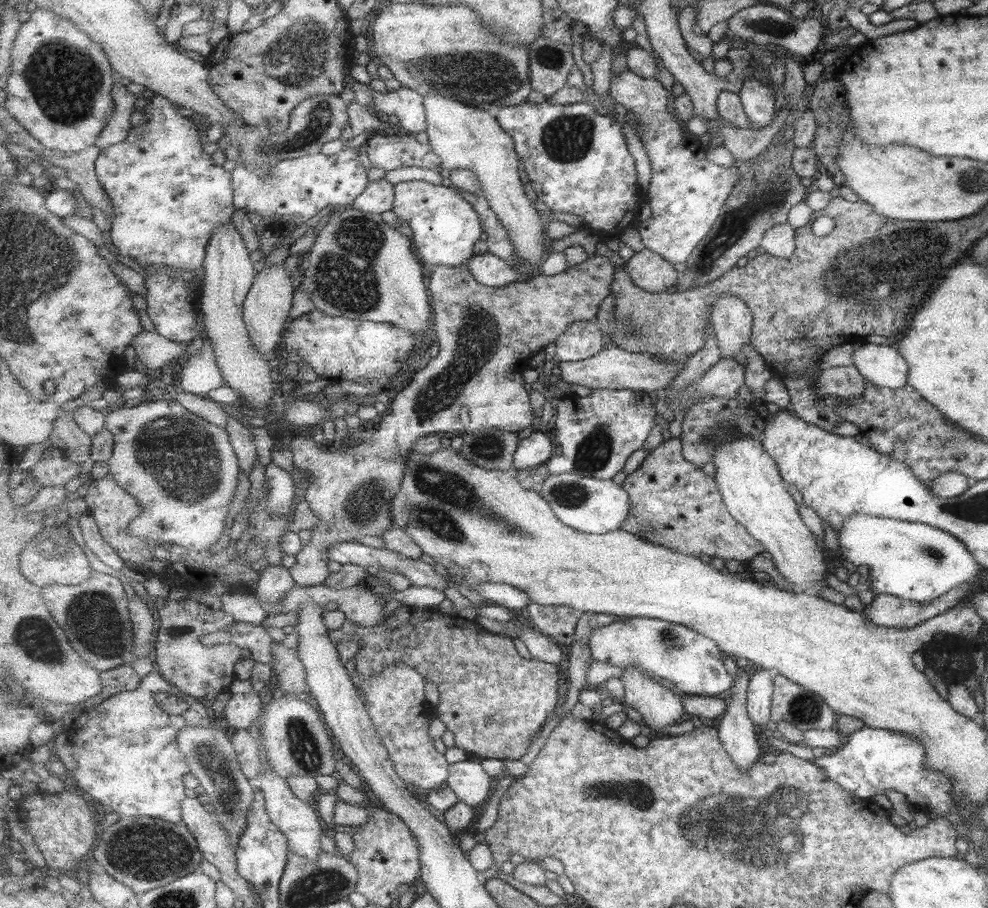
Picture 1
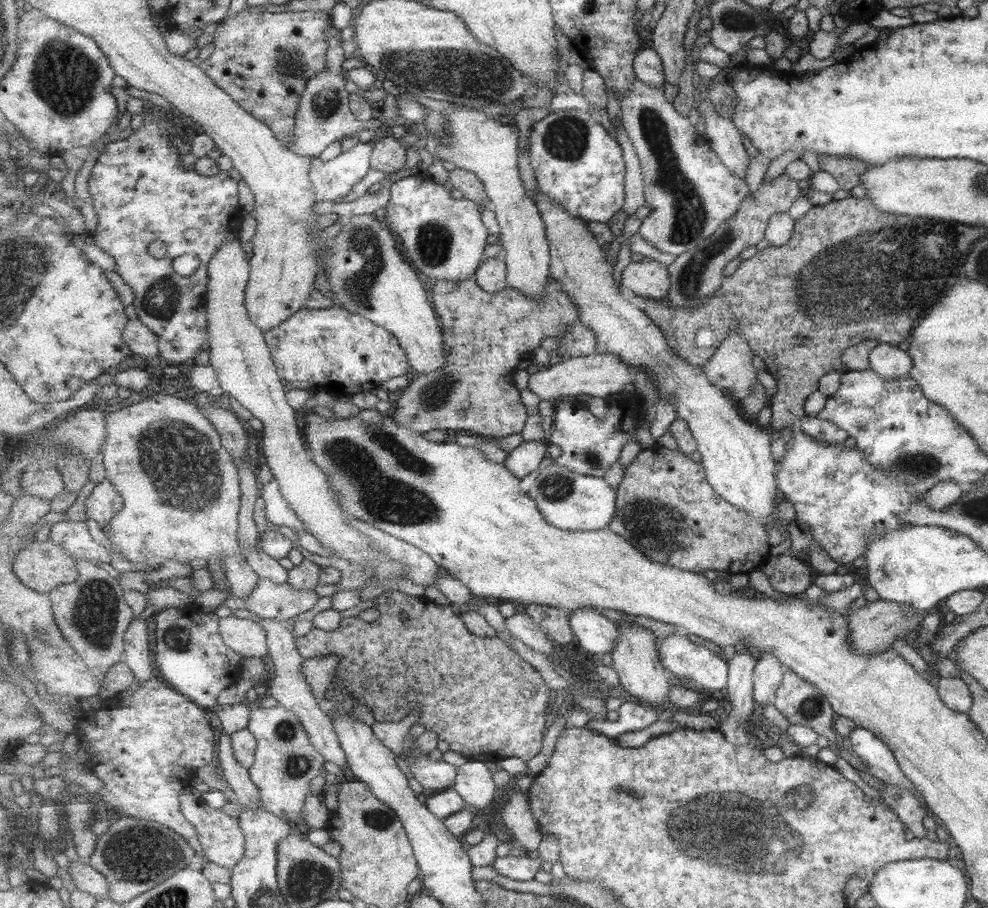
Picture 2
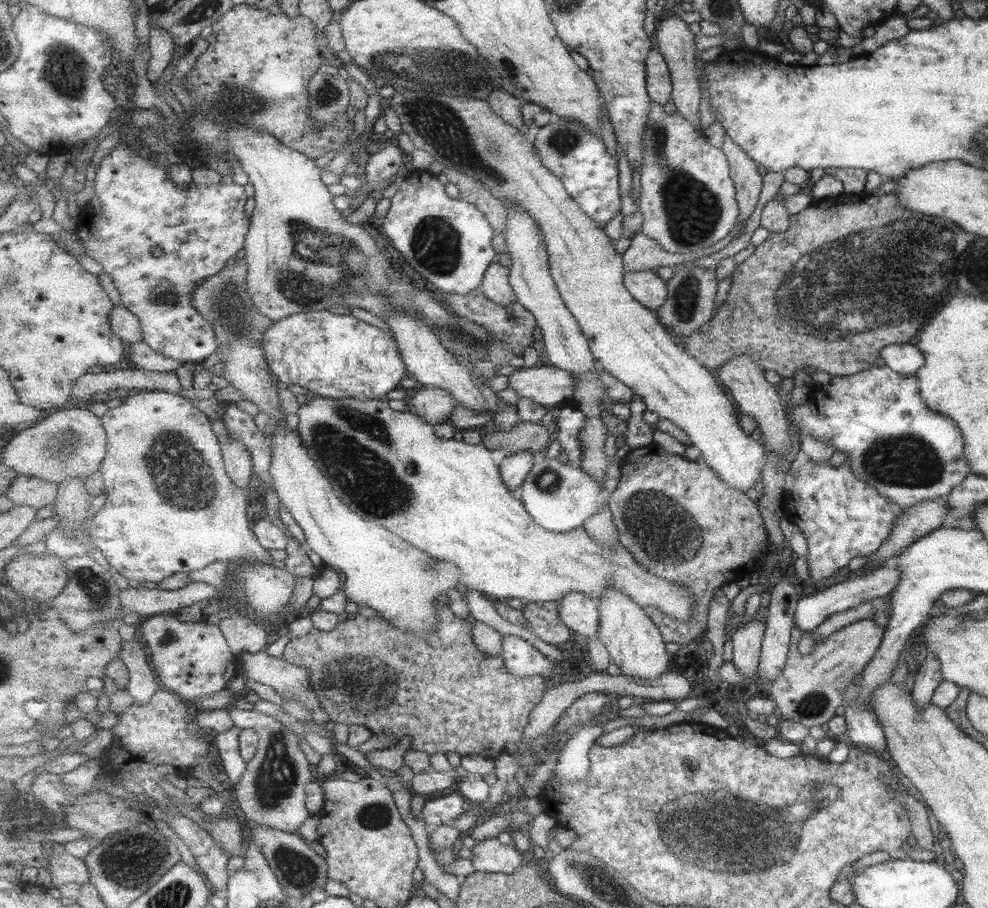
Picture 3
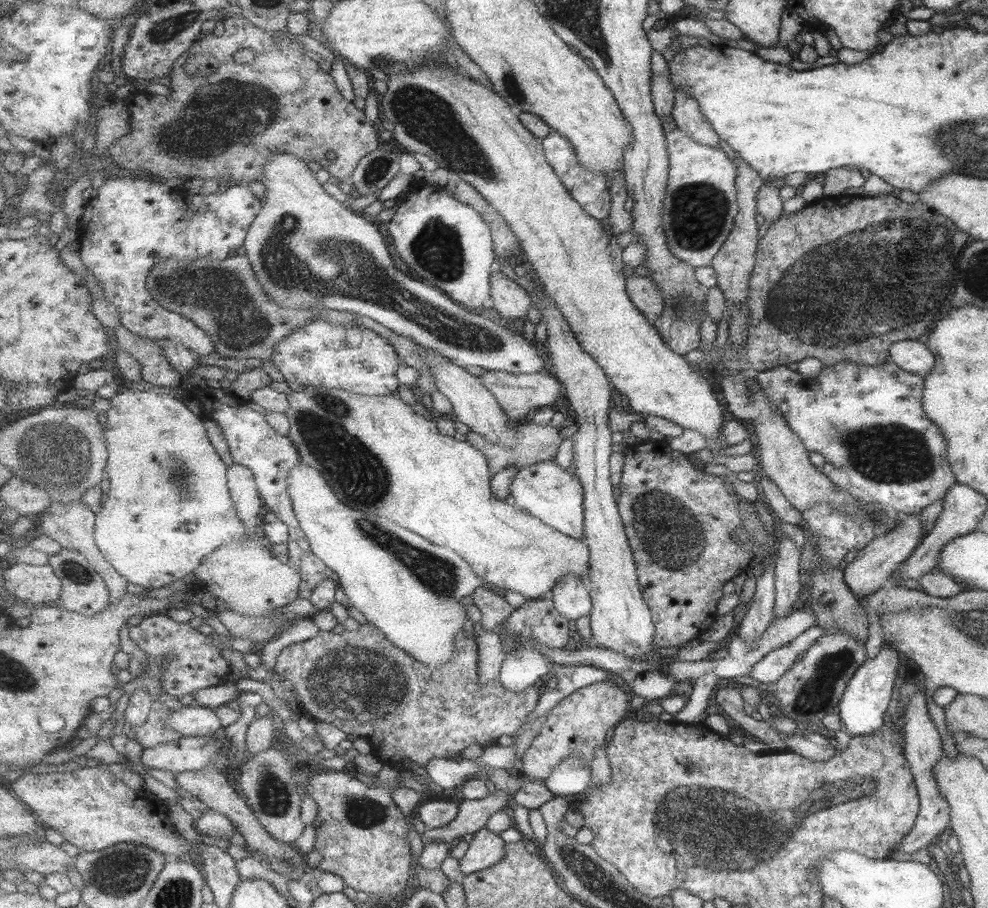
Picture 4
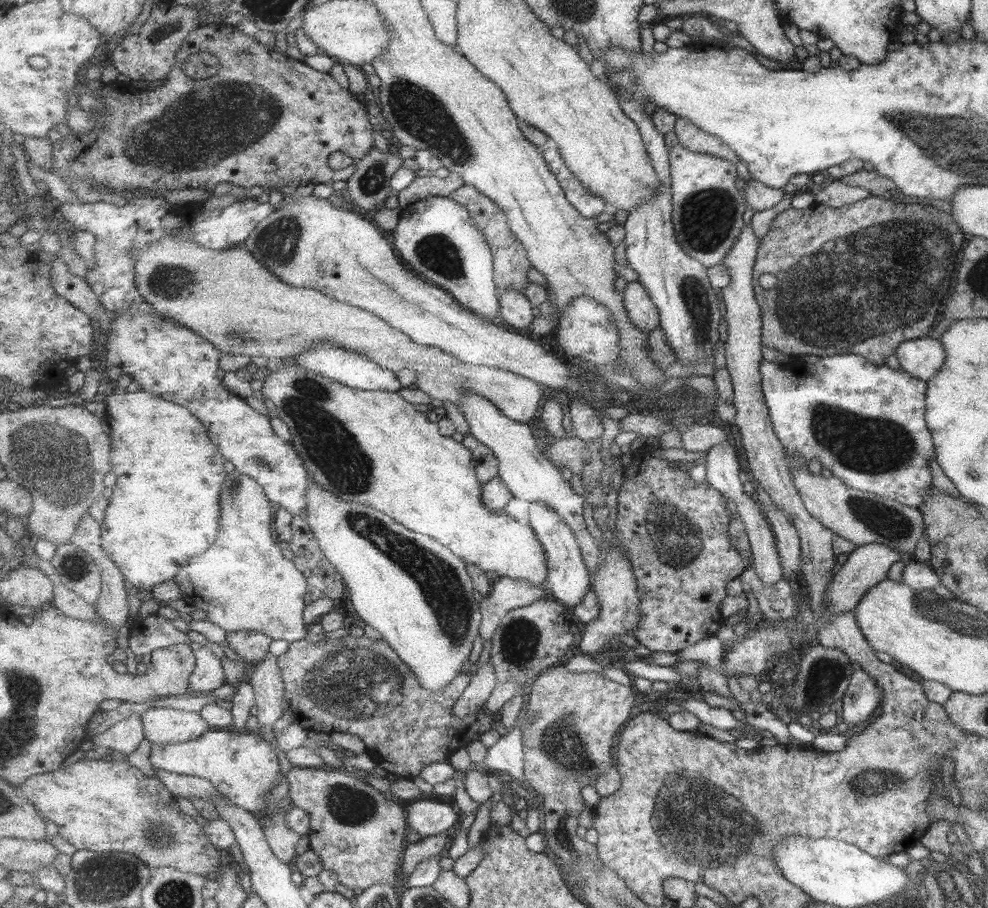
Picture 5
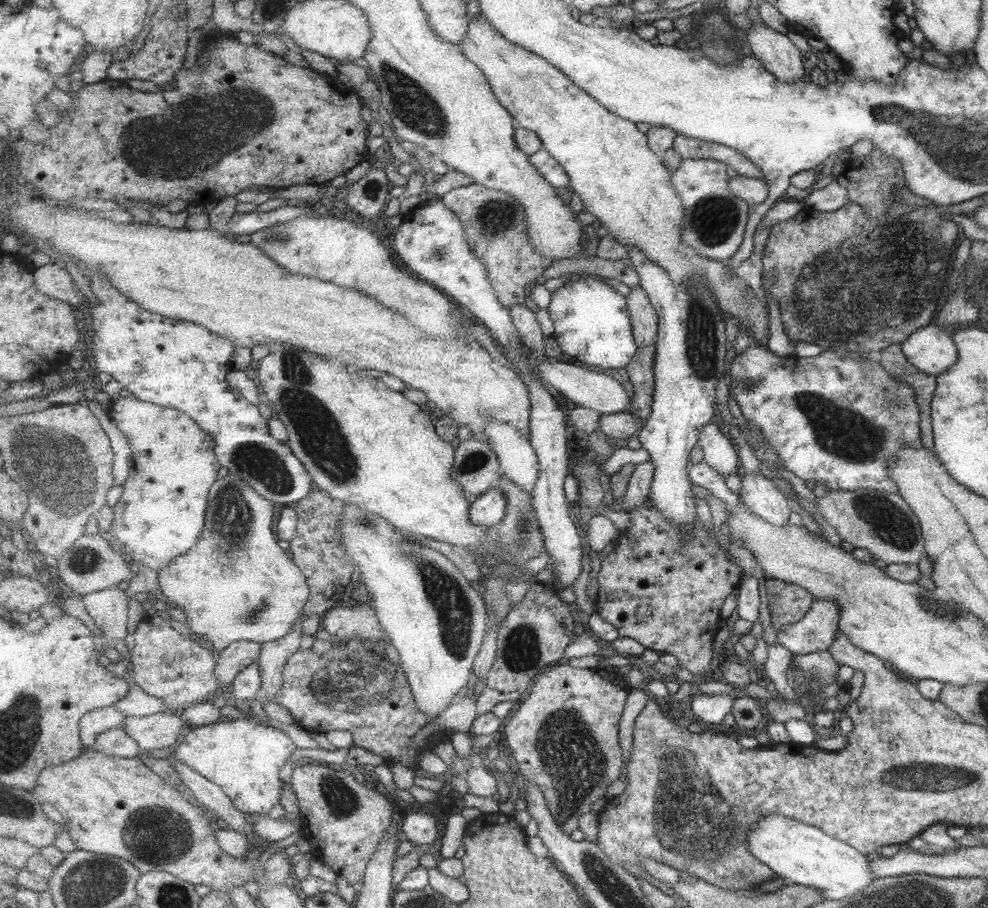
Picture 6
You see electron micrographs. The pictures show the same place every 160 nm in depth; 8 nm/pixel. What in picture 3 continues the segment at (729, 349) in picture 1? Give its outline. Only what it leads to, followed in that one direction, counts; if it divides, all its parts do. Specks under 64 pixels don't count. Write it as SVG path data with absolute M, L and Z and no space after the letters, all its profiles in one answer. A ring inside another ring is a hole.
M740 354L737 359L732 356L715 371L721 385L729 389L729 394L736 401L740 412L752 416L758 422L765 451L770 454L784 454L789 451L789 420L783 409L781 396L777 395L776 388L769 384L765 372L748 354Z

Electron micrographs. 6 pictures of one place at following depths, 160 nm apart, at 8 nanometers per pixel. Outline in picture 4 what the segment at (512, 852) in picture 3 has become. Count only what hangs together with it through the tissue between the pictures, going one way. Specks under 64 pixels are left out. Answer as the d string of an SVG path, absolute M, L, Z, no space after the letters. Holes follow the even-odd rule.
M487 828L476 832L470 841L467 855L460 861L460 871L463 876L459 878L459 882L462 882L467 875L499 863L505 858L506 850L505 840L496 832L487 830Z

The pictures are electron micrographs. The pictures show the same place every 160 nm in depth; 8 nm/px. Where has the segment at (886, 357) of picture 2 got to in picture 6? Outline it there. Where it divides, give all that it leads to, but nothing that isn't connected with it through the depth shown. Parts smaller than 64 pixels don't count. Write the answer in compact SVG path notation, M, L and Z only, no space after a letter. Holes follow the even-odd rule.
M933 326L919 328L900 344L909 364L929 376L937 377L956 364L959 354L952 336Z

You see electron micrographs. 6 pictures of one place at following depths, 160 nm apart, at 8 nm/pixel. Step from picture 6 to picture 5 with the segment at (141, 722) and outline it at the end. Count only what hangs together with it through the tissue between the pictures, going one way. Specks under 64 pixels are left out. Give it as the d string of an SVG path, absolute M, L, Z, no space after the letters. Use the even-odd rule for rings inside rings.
M150 706L142 714L142 725L145 738L152 744L187 742L213 729L199 712L165 706Z

